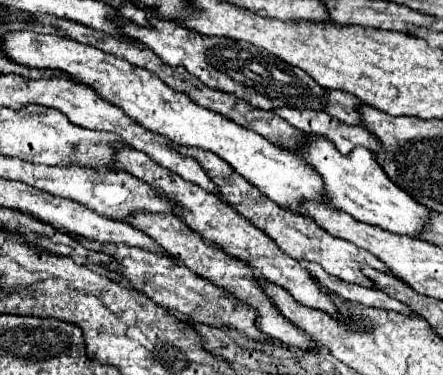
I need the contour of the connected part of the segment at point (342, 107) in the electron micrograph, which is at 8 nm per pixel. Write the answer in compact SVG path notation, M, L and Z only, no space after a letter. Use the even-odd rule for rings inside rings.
M327 91L327 101L323 101L325 105L325 113L329 113L331 117L349 123L349 125L361 125L359 117L357 117L357 107L359 107L359 99L355 99L349 93L343 91Z

